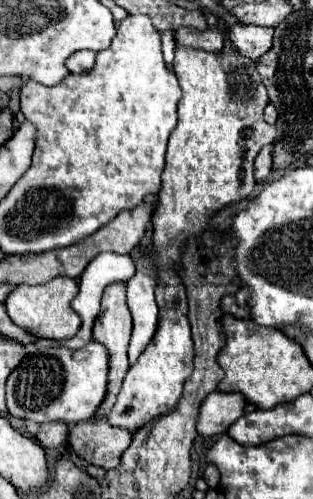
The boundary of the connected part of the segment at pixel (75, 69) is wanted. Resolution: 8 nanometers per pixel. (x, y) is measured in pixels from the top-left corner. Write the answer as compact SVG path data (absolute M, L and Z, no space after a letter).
M79 50L75 56L71 56L71 60L67 60L67 68L73 74L85 74L89 70L93 70L95 66L95 52L91 50Z

